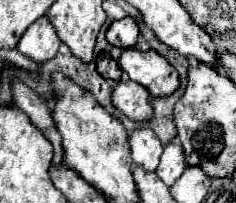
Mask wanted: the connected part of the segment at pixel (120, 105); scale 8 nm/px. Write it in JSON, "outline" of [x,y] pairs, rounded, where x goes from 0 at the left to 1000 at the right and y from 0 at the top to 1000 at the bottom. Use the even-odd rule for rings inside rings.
{"outline":[[[508,399],[475,458],[475,507],[559,596],[610,606],[644,586],[653,537],[636,507],[636,458],[568,399]]]}

